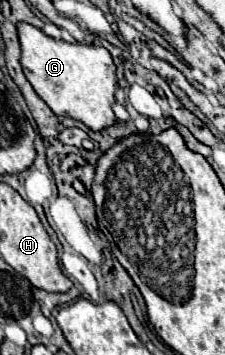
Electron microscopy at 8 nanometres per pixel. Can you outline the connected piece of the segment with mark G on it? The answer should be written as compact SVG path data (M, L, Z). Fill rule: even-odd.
M28 23L18 25L18 35L22 45L22 69L38 97L56 115L82 121L92 131L104 131L116 123L112 111L118 87L116 65L104 47L56 41Z

